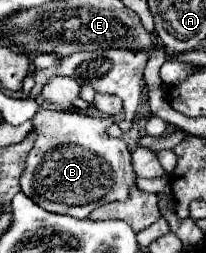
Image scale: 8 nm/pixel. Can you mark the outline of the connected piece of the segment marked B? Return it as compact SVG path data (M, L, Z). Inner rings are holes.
M40 106L32 116L32 130L36 132L34 148L26 158L26 172L22 174L22 192L32 198L40 208L46 208L54 214L64 214L72 218L88 218L88 214L114 200L128 200L132 184L136 186L136 174L128 174L132 168L130 150L122 138L112 138L108 134L110 118L86 116L86 114L60 114L56 110L44 110Z

